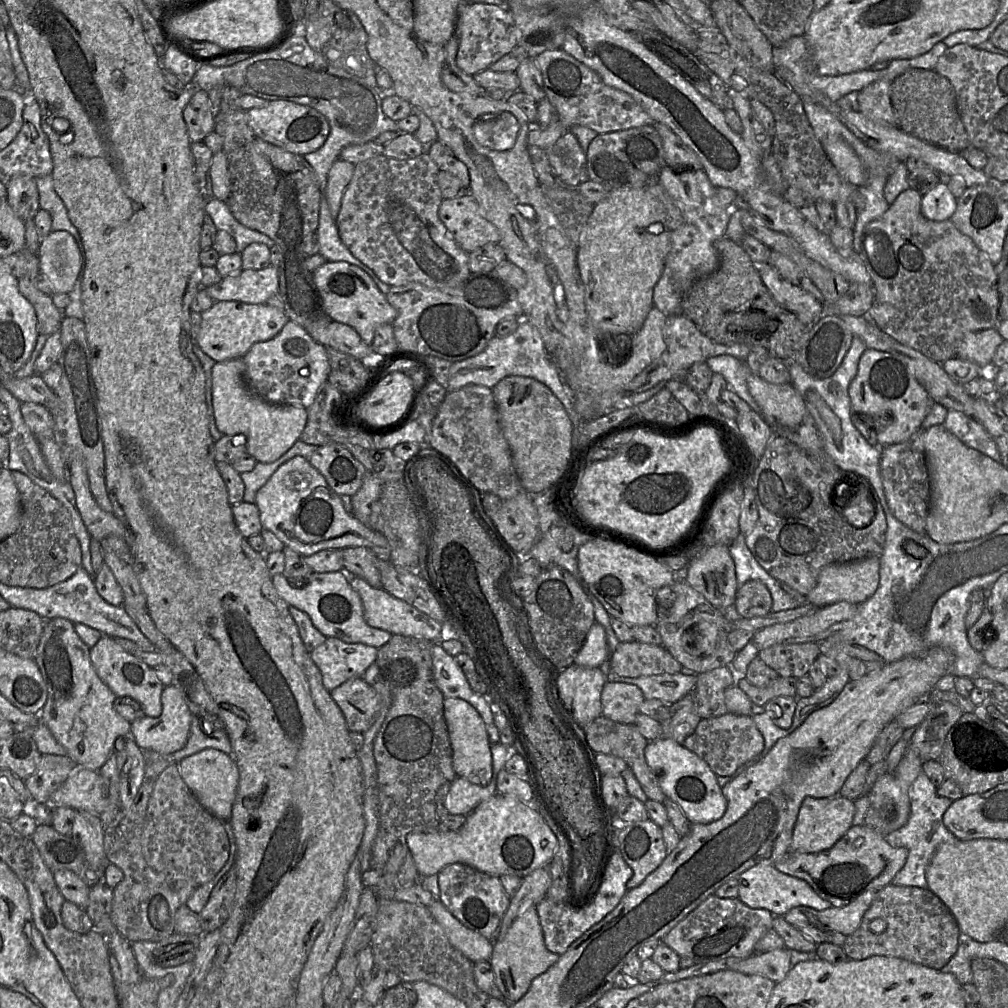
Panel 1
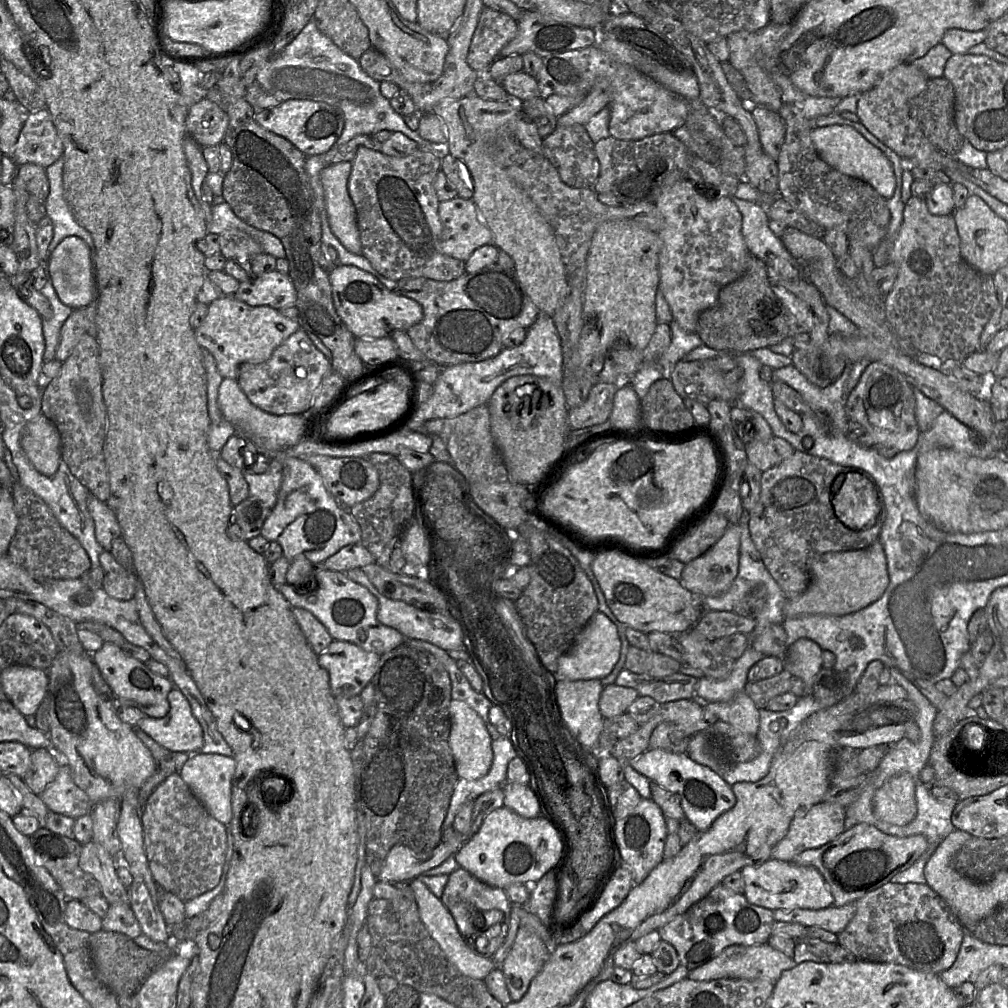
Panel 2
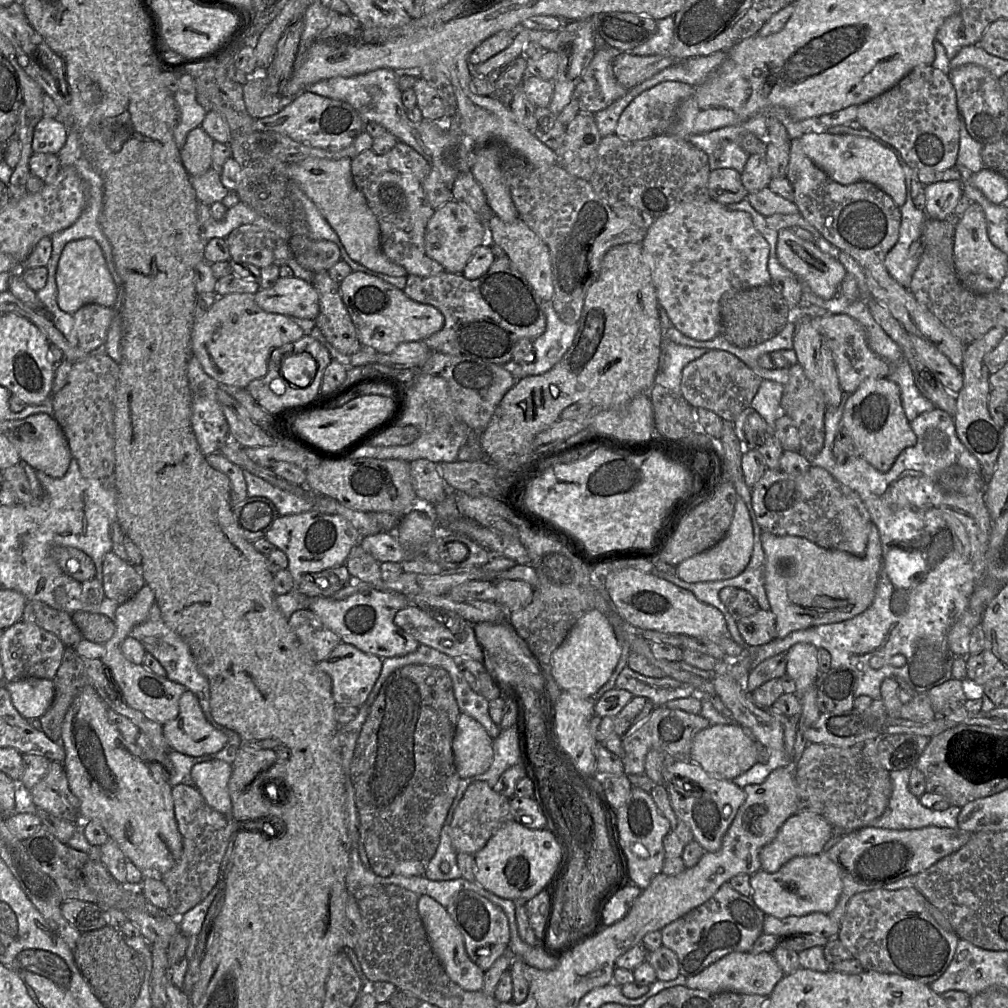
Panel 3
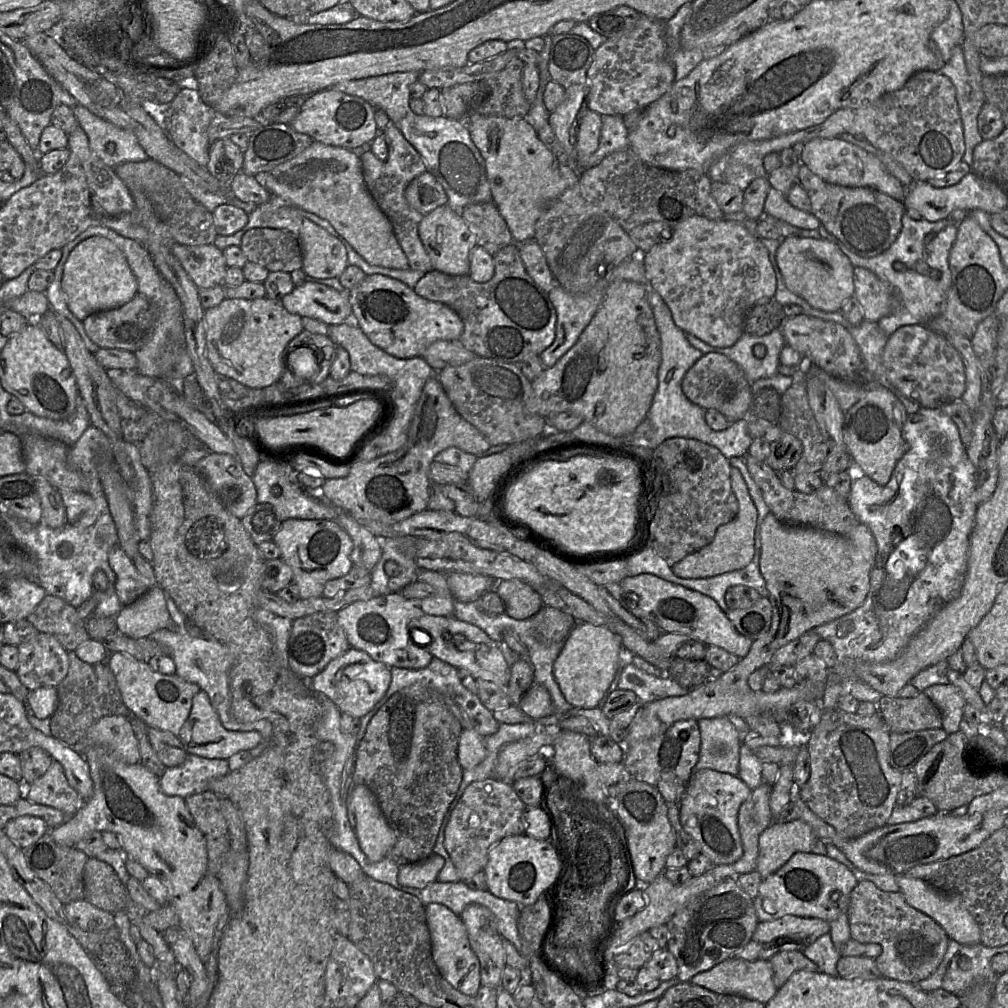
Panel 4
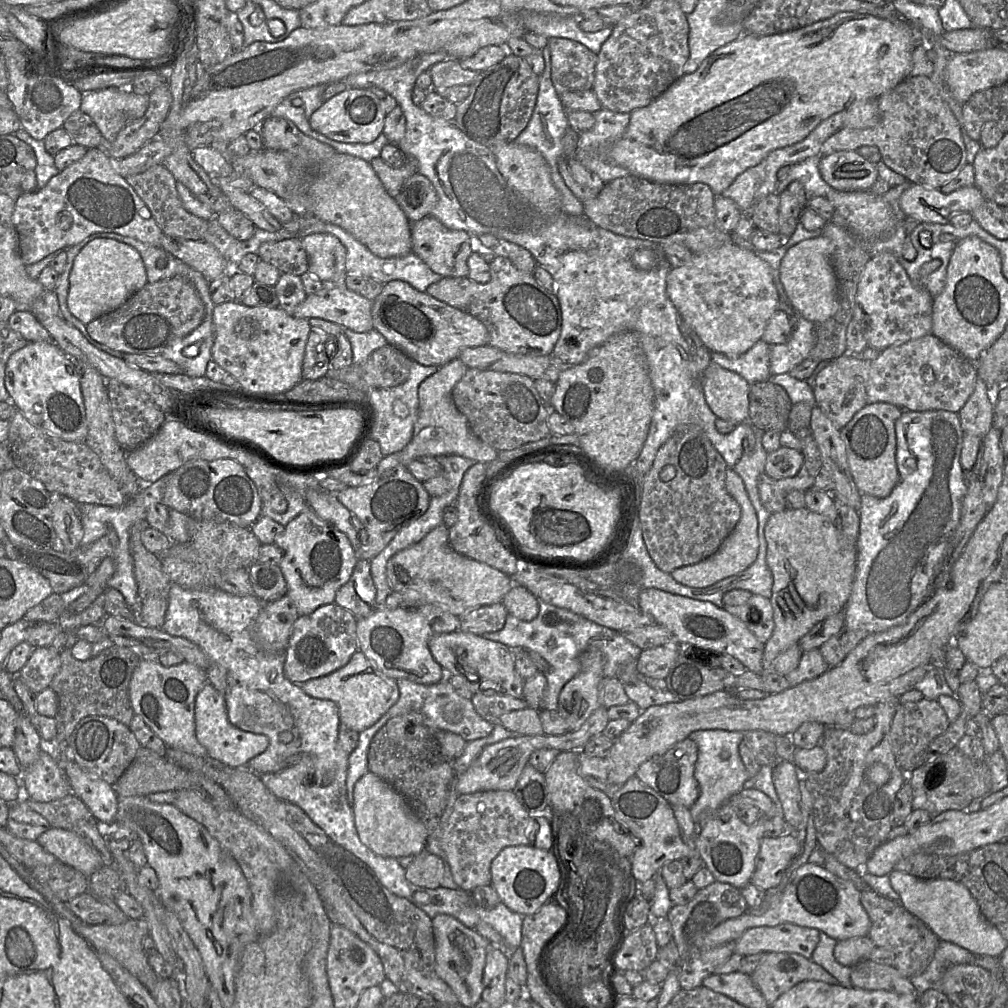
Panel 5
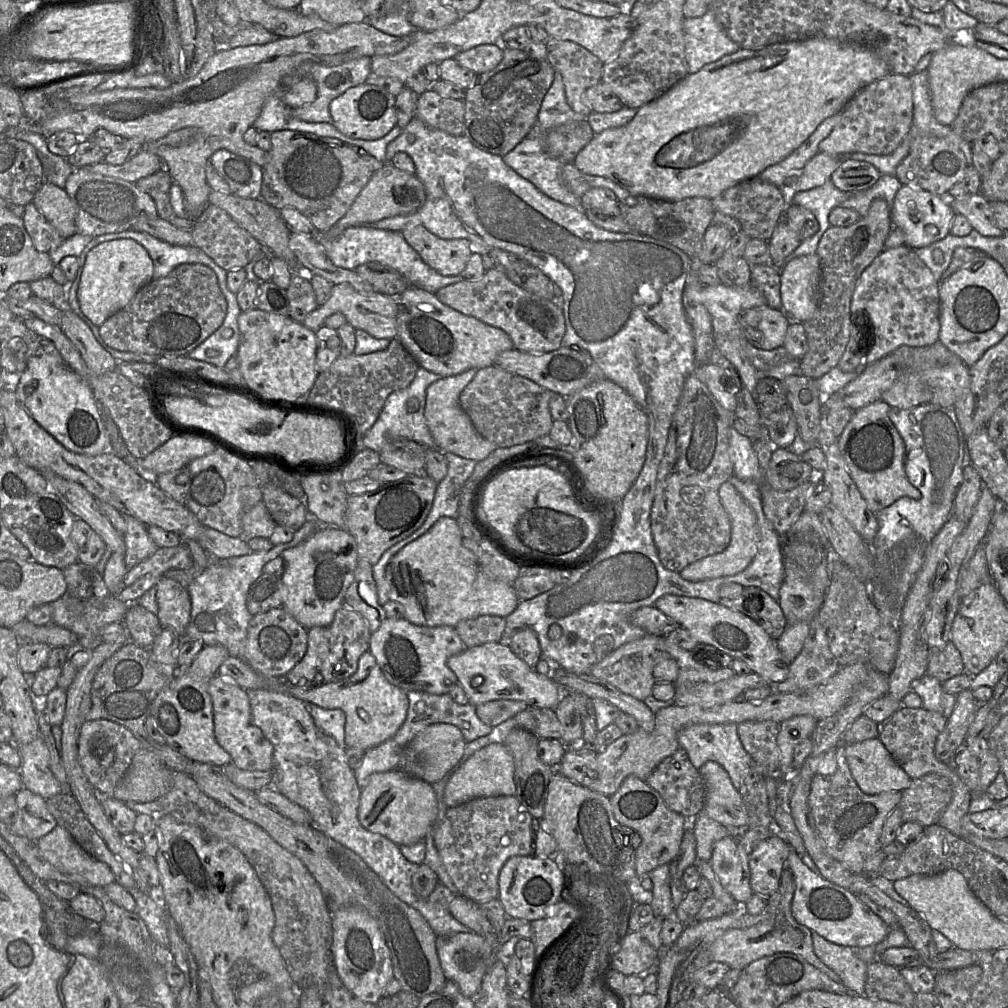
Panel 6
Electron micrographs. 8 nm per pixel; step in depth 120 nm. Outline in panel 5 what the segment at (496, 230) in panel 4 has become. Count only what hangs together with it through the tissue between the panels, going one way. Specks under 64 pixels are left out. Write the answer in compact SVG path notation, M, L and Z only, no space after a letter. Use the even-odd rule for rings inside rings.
M492 234L477 236L476 244L477 247L486 247L492 250L496 256L508 258L519 270L534 273L537 262L527 249L507 240L497 238Z

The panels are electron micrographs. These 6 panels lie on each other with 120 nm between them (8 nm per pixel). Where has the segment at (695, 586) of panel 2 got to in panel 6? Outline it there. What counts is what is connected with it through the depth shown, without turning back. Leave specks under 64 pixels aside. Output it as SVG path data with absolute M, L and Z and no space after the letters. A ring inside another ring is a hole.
M726 481L720 486L719 497L722 506L731 520L730 542L724 551L704 557L684 568L679 574L685 580L697 582L724 576L733 576L746 569L758 552L758 525L753 509L730 481Z

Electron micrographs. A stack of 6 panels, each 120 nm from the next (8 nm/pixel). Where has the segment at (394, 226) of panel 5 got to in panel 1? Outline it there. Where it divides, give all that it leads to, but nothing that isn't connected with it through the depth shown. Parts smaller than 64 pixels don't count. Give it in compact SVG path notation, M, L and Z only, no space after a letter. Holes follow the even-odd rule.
M338 159L328 172L326 197L333 219L338 216L342 197L352 179L354 167L354 164Z

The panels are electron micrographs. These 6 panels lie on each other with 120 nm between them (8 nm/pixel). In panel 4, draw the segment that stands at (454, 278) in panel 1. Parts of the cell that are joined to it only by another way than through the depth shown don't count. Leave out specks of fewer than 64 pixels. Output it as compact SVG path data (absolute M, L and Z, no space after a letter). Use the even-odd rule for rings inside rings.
M390 121L383 133L388 146L388 157L382 161L370 150L360 156L365 184L381 211L391 222L394 234L405 253L412 270L429 273L434 270L433 264L419 237L418 228L424 215L412 208L405 198L408 184L427 171L424 159L419 152L405 139L401 131Z

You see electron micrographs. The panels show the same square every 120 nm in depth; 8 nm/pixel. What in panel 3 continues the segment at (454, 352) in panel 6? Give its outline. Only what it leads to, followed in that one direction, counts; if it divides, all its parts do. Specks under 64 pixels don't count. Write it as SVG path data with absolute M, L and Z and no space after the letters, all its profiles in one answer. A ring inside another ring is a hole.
M352 271L339 286L343 303L349 312L361 344L374 348L378 353L389 354L403 342L425 340L443 328L444 316L437 308L410 299L403 290L380 278L363 272Z

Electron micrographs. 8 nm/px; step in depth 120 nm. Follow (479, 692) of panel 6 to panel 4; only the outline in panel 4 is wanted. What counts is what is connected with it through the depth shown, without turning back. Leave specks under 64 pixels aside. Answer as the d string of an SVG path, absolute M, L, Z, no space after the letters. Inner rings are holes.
M424 615L409 623L413 641L436 657L457 669L468 671L475 679L508 685L510 666L499 647L483 630L452 616ZM419 633L419 634L417 634ZM416 634L418 638L416 638ZM419 635L421 637L419 637Z

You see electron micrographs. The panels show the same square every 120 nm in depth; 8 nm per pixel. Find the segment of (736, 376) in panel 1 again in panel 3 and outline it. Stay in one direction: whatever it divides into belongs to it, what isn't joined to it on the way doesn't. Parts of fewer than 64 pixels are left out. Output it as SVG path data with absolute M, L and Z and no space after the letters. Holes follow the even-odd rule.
M762 380L750 404L750 408L765 420L772 433L775 431L775 422L780 414L780 399L783 390L784 385L780 383Z

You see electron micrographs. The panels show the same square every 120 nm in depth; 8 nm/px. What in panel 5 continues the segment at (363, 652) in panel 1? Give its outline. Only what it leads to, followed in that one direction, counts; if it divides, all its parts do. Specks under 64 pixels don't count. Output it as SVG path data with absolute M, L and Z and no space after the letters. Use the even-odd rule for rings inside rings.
M357 650L342 668L300 686L313 698L335 702L339 708L340 723L359 733L375 724L399 699L396 679L384 674L360 650Z

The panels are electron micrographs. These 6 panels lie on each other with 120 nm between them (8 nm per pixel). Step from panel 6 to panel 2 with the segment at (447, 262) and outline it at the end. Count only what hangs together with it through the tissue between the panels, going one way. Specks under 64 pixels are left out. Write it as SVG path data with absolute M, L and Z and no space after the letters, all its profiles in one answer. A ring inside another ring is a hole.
M457 196L454 199L440 202L438 215L442 224L442 233L437 243L437 249L441 253L466 262L476 249L492 244L491 230L483 221L472 199Z

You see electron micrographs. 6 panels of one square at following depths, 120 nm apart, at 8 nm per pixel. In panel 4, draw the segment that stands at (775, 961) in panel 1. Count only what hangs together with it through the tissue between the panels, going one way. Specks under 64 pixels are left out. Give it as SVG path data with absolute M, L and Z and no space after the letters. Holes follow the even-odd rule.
M729 958L707 971L694 975L690 982L718 994L737 995L767 1004L776 994L773 968L769 960L747 961Z

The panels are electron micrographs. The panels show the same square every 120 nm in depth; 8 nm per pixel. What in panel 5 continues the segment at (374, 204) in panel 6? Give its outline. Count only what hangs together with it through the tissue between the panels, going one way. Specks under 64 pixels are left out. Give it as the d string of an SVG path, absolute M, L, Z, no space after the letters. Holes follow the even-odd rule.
M417 172L402 184L399 194L393 199L414 223L431 214L438 195L432 182Z

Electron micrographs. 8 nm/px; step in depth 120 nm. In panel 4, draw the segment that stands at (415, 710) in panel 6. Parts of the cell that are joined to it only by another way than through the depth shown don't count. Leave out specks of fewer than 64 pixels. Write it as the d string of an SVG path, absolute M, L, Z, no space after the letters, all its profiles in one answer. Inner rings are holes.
M433 657L430 663L422 669L390 668L391 682L387 692L381 698L382 705L398 690L412 684L424 684L434 689L441 696L463 729L475 730L483 737L490 736L498 730L500 723L495 720L492 711L483 705L477 693L472 693L462 684L458 677L458 669L454 666Z

